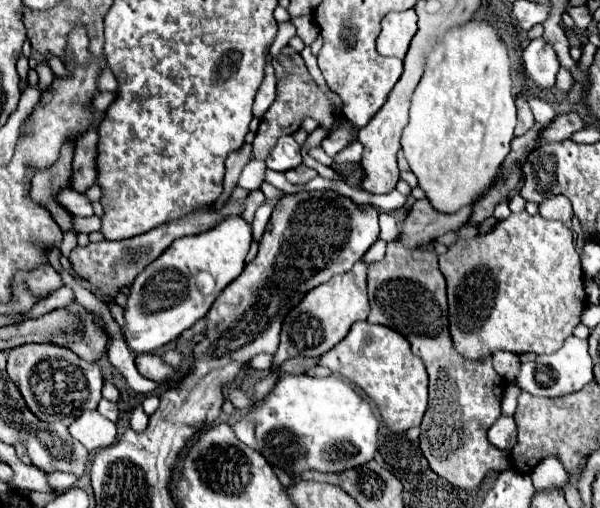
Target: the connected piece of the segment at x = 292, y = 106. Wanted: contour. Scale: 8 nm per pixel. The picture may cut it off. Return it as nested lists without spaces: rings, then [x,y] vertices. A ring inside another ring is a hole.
[[[285,46],[279,56],[277,62],[283,66],[285,74],[281,78],[281,82],[277,84],[277,96],[275,102],[269,106],[269,110],[263,114],[257,136],[253,140],[253,154],[251,160],[261,160],[261,156],[269,156],[273,144],[283,136],[283,134],[295,134],[303,122],[303,118],[311,116],[315,118],[321,126],[325,126],[327,130],[333,130],[341,118],[335,116],[333,106],[329,104],[329,98],[325,96],[325,92],[313,82],[313,78],[307,72],[307,66],[303,62],[303,58],[299,56],[299,52],[295,52],[291,46]]]

